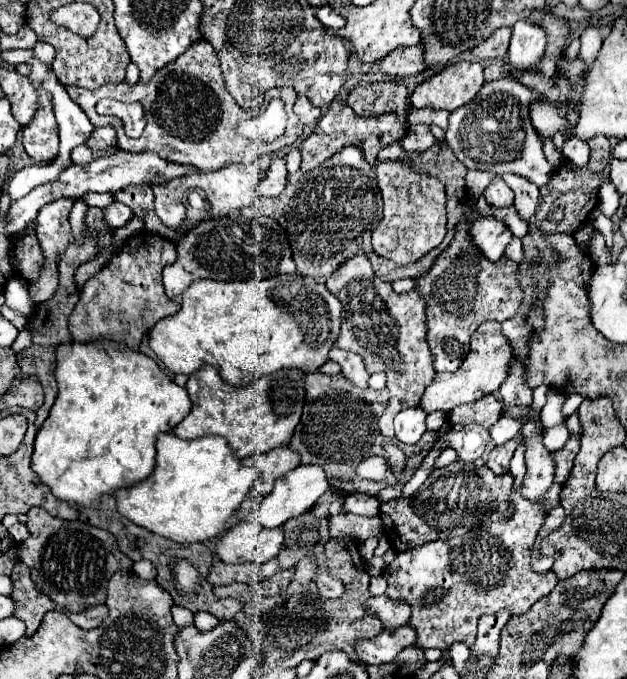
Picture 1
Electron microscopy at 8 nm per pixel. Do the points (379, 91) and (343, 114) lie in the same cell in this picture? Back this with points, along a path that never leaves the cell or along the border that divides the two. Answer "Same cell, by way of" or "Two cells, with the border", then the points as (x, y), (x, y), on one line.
Two cells, with the border (347, 102), (348, 106), (356, 114), (365, 117), (377, 117), (377, 115), (394, 113), (397, 114), (397, 117), (404, 124)

